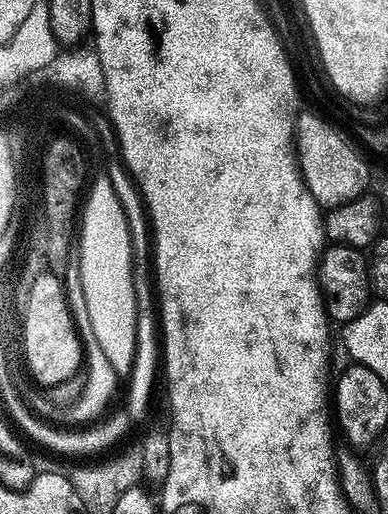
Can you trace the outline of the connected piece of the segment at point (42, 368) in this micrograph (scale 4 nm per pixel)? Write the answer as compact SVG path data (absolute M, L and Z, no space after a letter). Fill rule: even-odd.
M51 273L39 275L33 285L33 297L28 307L26 322L26 347L30 353L30 366L42 382L57 382L65 378L68 382L75 377L78 369L84 366L84 351L78 341L78 327L70 314L70 302L66 299L67 287L63 279Z

